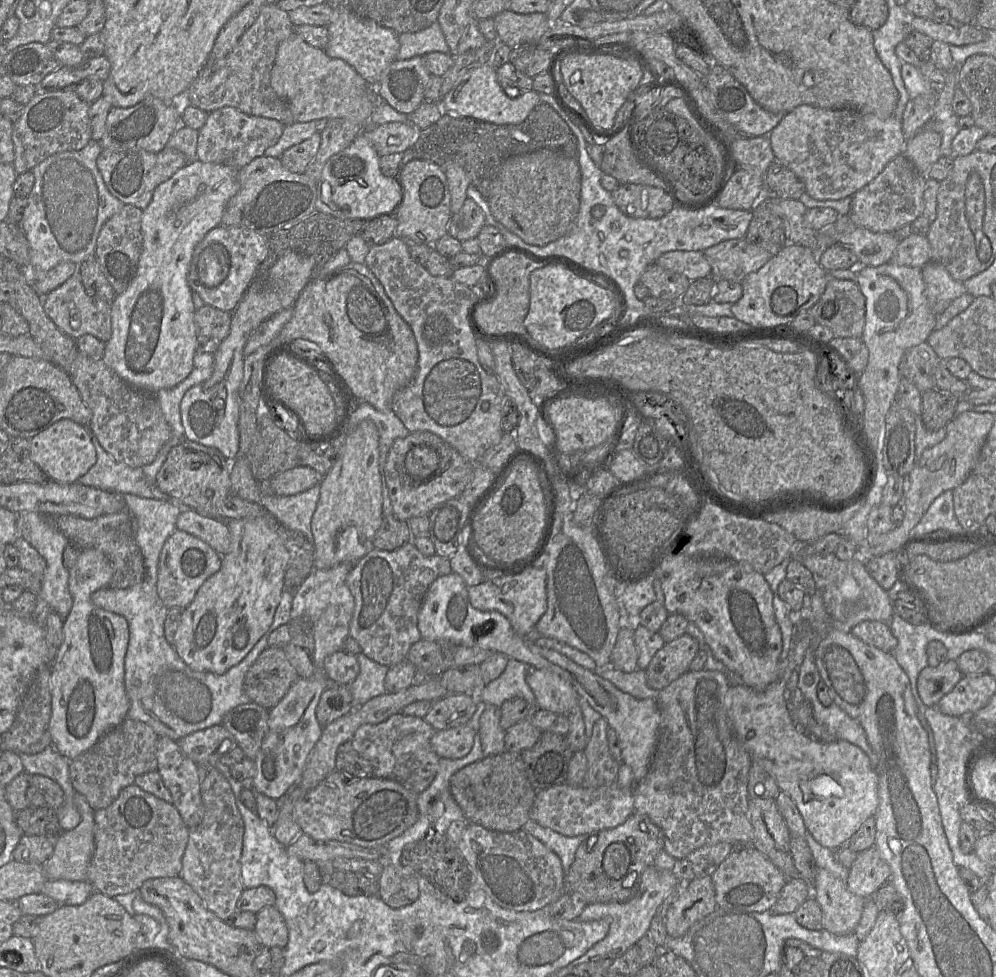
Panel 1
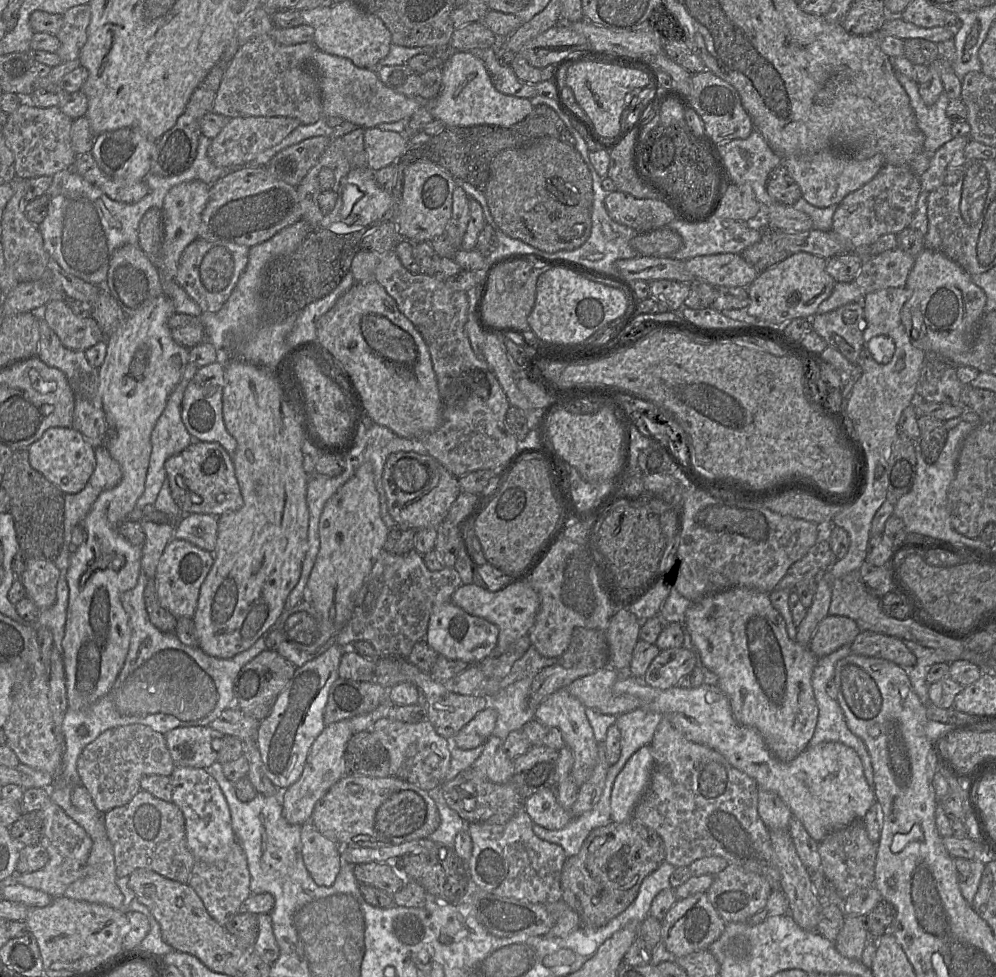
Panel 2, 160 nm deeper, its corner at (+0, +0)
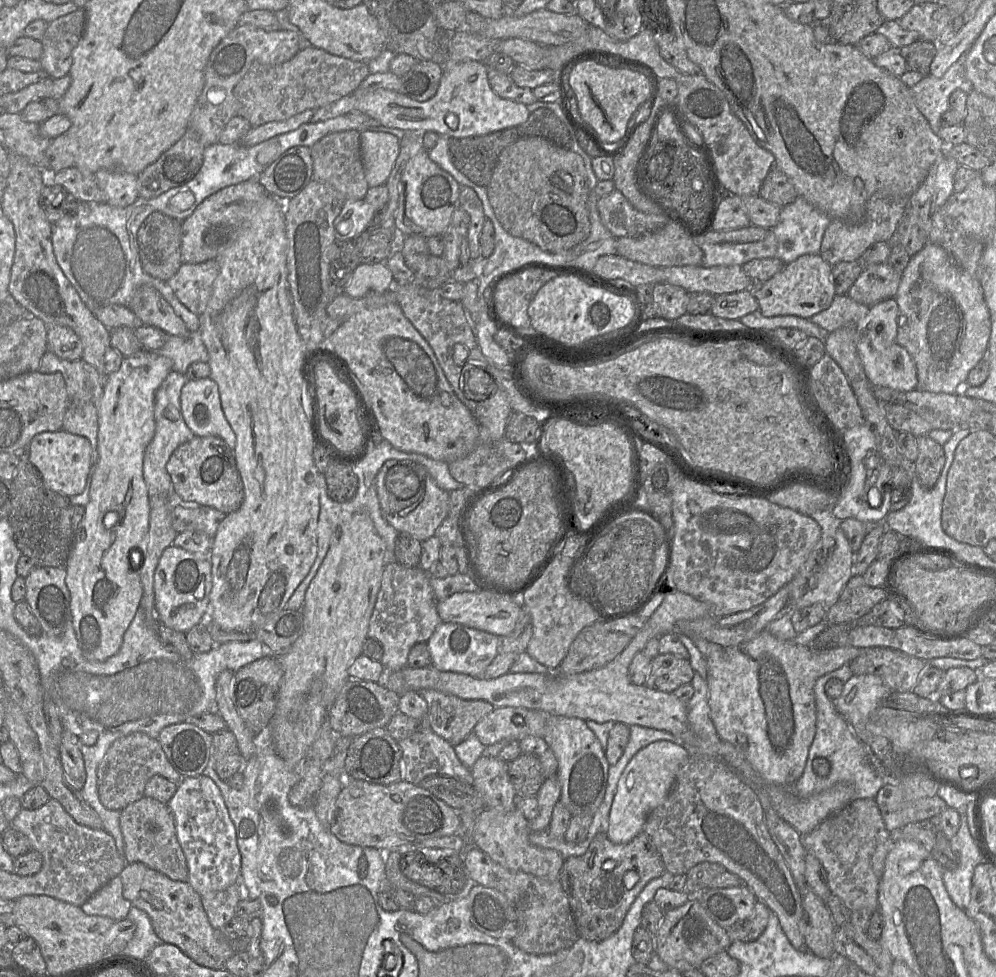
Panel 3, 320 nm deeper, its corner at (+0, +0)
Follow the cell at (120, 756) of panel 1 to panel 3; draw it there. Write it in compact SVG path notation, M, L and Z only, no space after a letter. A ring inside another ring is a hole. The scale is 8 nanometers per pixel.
M142 732L119 738L109 747L97 768L100 802L109 810L121 811L144 796L145 785L154 775L162 776L175 784L184 778L169 762L158 739Z

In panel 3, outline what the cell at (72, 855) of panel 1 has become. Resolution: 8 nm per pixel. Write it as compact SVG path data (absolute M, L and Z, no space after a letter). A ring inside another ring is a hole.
M116 876L91 896L81 909L87 915L105 916L114 921L123 920L132 904L123 897L122 891L122 880L120 876Z

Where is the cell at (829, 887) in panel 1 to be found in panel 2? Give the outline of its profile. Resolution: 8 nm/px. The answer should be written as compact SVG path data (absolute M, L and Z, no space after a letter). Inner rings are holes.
M845 915L844 925L835 941L839 953L848 959L861 961L868 940L865 918Z

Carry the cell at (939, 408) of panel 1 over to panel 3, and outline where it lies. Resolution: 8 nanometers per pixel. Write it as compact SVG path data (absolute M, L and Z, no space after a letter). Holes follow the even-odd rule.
M928 435L917 438L918 457L915 461L915 472L920 484L931 489L937 482L945 465L943 446Z

